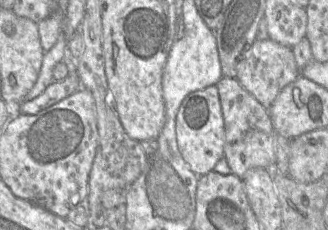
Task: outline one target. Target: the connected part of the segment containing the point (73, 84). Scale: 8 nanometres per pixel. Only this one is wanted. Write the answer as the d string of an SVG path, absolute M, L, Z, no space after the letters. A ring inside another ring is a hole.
M69 73L61 81L53 81L38 97L19 104L19 113L36 114L41 110L61 101L82 88L76 73Z

